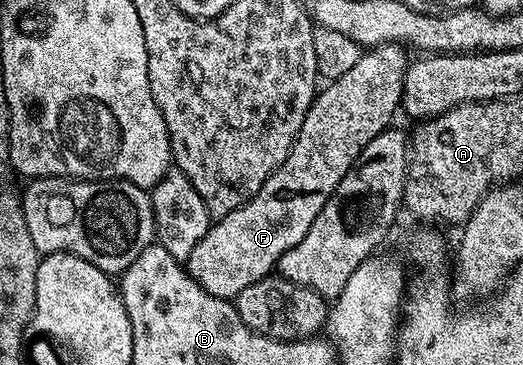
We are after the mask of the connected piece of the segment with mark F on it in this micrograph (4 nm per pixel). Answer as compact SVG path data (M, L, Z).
M378 44L375 48L361 51L358 62L354 62L354 66L350 66L350 70L346 70L346 74L342 74L337 80L325 83L317 91L316 99L312 101L310 110L298 130L296 141L292 144L292 149L286 158L286 162L282 162L282 166L278 166L278 170L274 170L274 174L270 174L270 178L266 178L262 190L258 190L258 194L254 194L252 200L245 202L238 210L219 217L212 227L208 229L206 238L202 238L202 242L198 242L198 246L194 246L194 251L191 252L190 258L186 261L186 267L188 275L192 277L194 282L198 282L198 286L202 286L202 290L206 290L223 300L232 300L239 292L246 290L246 286L250 286L262 278L273 275L275 266L282 258L282 254L286 254L286 250L290 250L290 246L298 246L298 242L302 242L302 238L306 238L306 230L310 230L311 224L314 223L314 218L318 218L318 214L322 214L322 206L326 206L326 202L338 190L342 178L346 178L348 171L358 163L362 150L366 150L366 146L370 146L372 139L393 123L392 115L395 112L399 113L401 111L404 99L404 79L408 73L408 65L410 63L410 56L407 56L407 54L409 55L401 45Z

